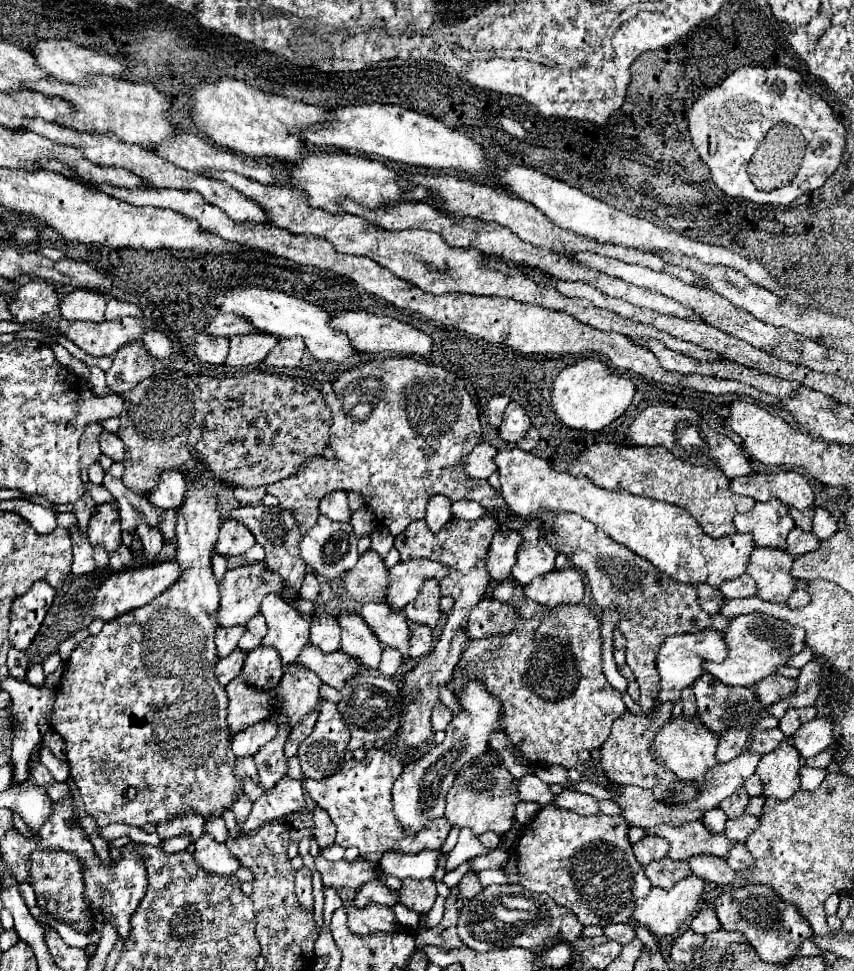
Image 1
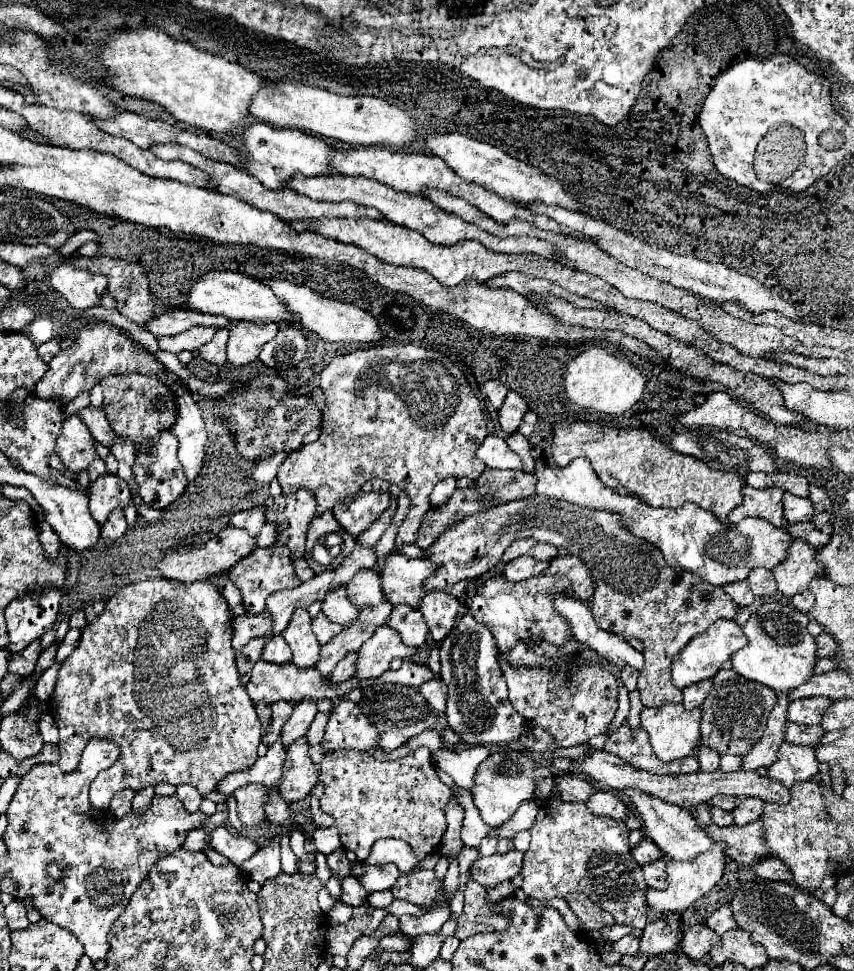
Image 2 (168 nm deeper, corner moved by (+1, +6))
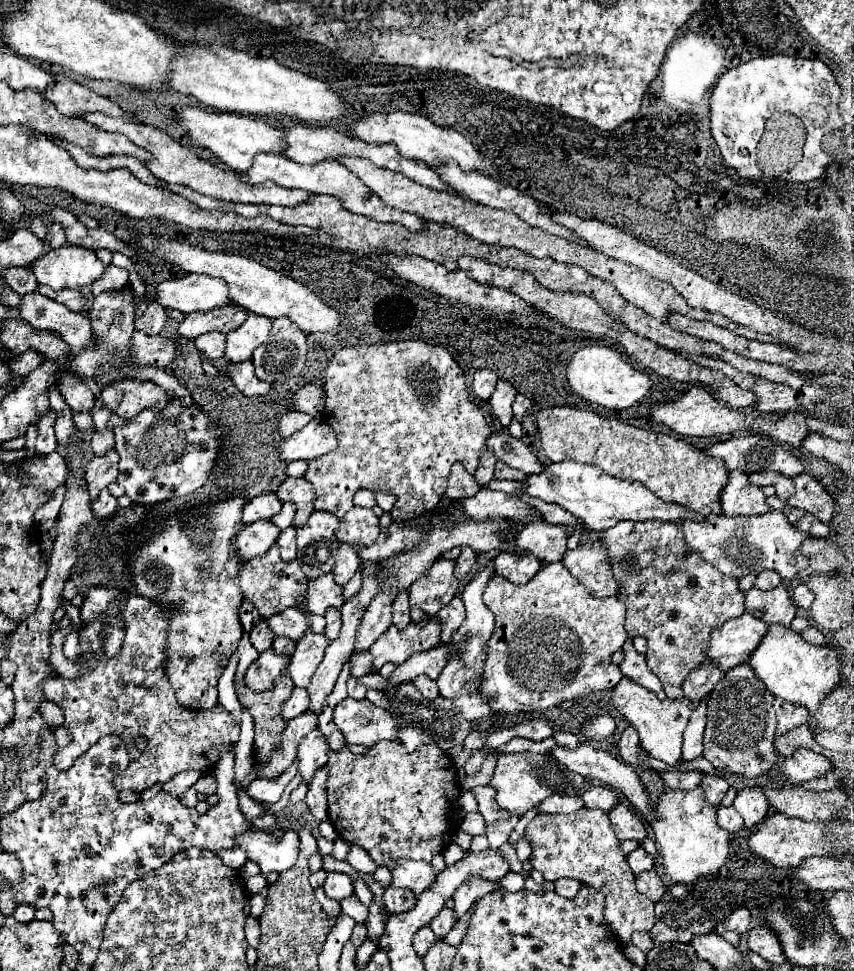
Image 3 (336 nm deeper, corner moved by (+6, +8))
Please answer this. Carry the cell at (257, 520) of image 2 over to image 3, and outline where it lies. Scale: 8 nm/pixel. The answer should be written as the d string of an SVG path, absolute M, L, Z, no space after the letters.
M262 494L252 498L246 506L244 506L244 522L252 524L258 520L270 520L274 514L278 514L282 508L282 502L278 500L276 494Z

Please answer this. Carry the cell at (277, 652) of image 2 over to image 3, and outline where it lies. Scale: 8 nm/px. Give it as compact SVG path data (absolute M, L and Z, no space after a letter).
M278 636L276 640L274 640L274 646L272 646L278 654L286 654L286 656L292 656L294 654L294 648L296 648L296 644L290 640L290 638L284 638L284 636Z

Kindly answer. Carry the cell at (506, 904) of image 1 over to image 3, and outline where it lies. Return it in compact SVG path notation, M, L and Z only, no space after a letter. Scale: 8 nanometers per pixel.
M442 908L438 912L438 916L428 924L432 928L432 932L436 934L436 938L444 938L452 928L454 928L454 912L450 908Z

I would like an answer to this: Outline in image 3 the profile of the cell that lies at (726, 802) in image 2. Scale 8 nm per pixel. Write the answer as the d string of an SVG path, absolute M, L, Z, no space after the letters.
M702 774L700 786L704 788L706 800L708 800L712 806L720 806L720 800L724 798L726 790L730 788L728 782L726 782L722 776L710 776L710 774Z

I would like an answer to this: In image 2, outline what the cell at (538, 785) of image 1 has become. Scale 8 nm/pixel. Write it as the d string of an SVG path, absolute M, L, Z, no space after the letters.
M561 774L555 778L555 788L559 794L559 800L563 802L583 802L593 792L593 786L577 776Z

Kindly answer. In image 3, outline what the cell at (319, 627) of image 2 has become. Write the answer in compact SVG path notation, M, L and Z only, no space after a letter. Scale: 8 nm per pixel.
M330 608L330 612L326 612L324 618L326 618L326 638L328 640L336 640L338 638L338 632L342 628L340 610L338 608Z

